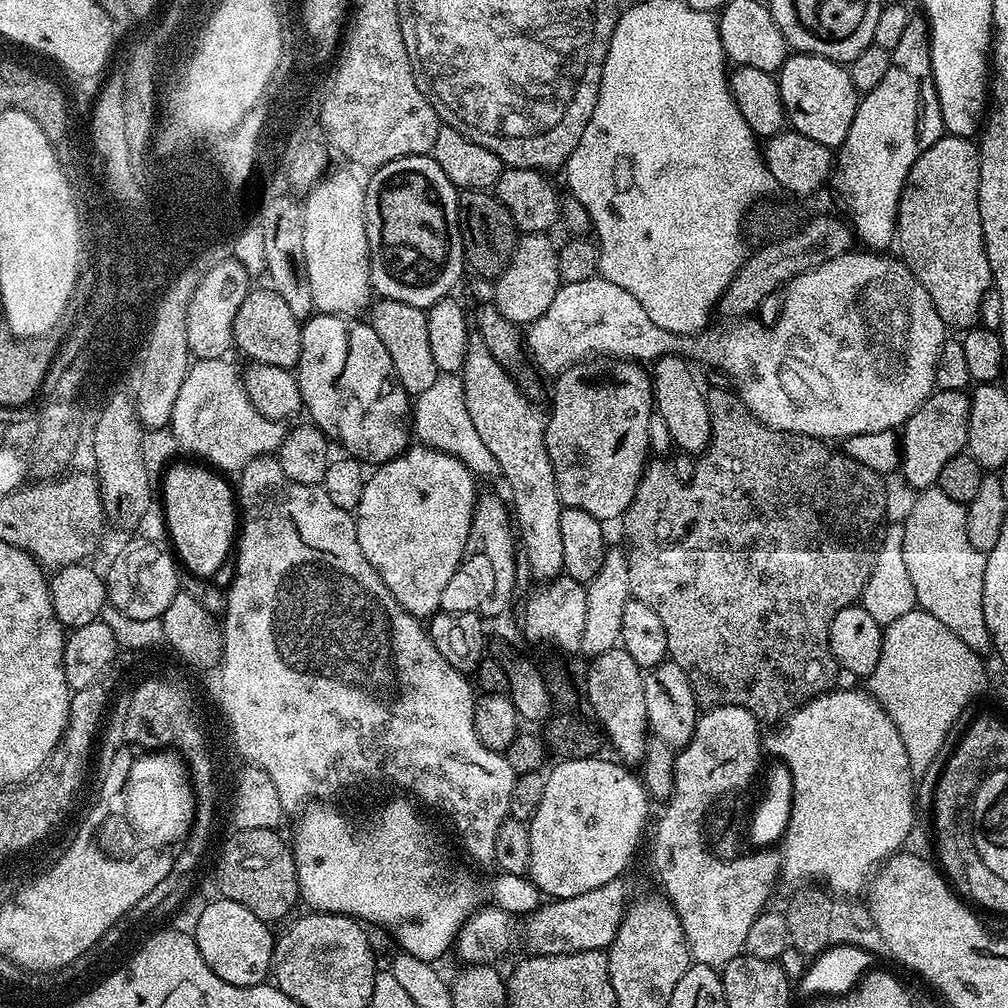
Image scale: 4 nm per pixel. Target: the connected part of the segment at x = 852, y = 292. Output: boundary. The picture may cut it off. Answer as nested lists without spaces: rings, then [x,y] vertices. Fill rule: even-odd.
[[[872,250],[856,251],[843,252],[841,256],[830,258],[816,268],[799,272],[793,280],[789,280],[782,289],[784,301],[780,304],[780,317],[773,322],[772,328],[763,328],[756,318],[740,318],[729,323],[732,325],[722,329],[721,332],[701,330],[690,336],[679,336],[670,330],[662,330],[662,326],[654,326],[654,322],[650,322],[650,318],[646,318],[646,310],[642,310],[642,302],[638,302],[638,298],[634,298],[634,294],[622,290],[622,286],[614,286],[614,282],[603,278],[593,278],[586,282],[561,283],[558,294],[554,294],[554,302],[550,302],[550,310],[546,310],[546,314],[542,314],[542,318],[538,318],[527,329],[526,352],[531,363],[545,377],[548,375],[549,378],[559,376],[571,364],[583,362],[592,357],[654,362],[660,356],[683,354],[693,361],[695,361],[694,359],[701,360],[702,363],[709,364],[712,368],[721,368],[736,383],[734,391],[740,397],[740,401],[766,428],[773,428],[779,432],[797,432],[799,436],[815,436],[817,440],[825,442],[836,442],[832,440],[840,442],[858,434],[891,432],[903,426],[912,417],[914,410],[918,410],[918,406],[922,406],[922,402],[926,402],[926,398],[932,395],[936,388],[936,363],[940,357],[940,347],[943,346],[946,339],[946,326],[942,322],[942,318],[938,318],[938,310],[934,310],[934,302],[930,302],[930,294],[926,294],[926,290],[922,290],[922,286],[914,278],[914,274],[903,262],[899,259],[891,260],[888,254],[877,254]]]

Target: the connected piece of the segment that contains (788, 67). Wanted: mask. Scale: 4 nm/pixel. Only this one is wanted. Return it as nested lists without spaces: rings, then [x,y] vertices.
[[[796,52],[780,67],[778,83],[787,123],[795,131],[806,134],[806,138],[839,149],[846,134],[850,134],[850,122],[854,122],[858,103],[858,93],[847,67],[821,56],[811,56],[809,52]]]

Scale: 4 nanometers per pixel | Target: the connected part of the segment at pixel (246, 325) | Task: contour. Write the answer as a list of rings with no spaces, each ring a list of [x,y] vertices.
[[[253,287],[246,294],[245,301],[234,317],[232,339],[235,347],[240,347],[249,356],[249,361],[257,364],[295,369],[302,354],[302,321],[294,318],[278,293],[272,291],[271,287],[263,287]]]

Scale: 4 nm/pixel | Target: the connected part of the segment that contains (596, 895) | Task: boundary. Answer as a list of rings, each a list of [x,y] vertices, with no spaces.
[[[623,879],[606,882],[606,886],[598,886],[598,890],[586,890],[586,894],[578,894],[565,900],[553,899],[541,903],[539,908],[527,913],[524,928],[528,931],[528,952],[537,956],[557,956],[563,952],[581,952],[582,950],[607,950],[618,934],[618,926],[624,917],[624,910],[629,903],[628,888]]]

